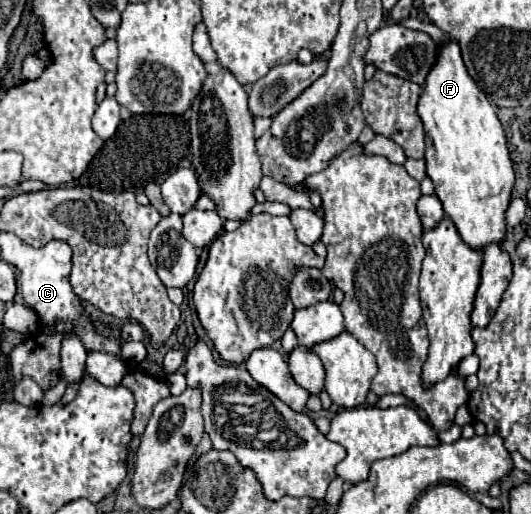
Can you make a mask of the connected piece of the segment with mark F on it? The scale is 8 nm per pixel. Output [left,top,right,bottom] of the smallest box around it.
[417,39,515,247]

